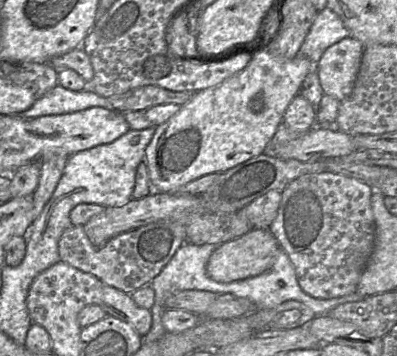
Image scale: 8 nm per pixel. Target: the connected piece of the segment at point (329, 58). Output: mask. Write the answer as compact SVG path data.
M349 36L328 47L316 64L324 94L343 101L350 96L359 71L364 45Z

